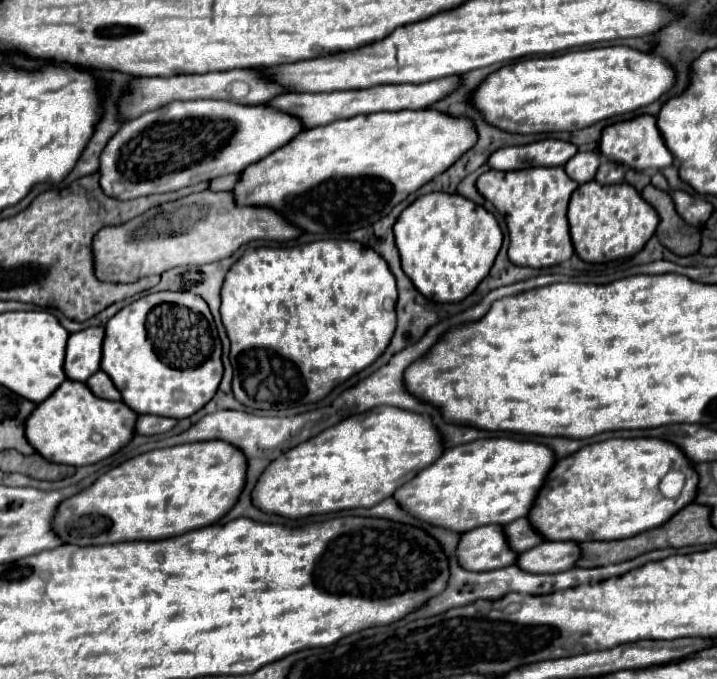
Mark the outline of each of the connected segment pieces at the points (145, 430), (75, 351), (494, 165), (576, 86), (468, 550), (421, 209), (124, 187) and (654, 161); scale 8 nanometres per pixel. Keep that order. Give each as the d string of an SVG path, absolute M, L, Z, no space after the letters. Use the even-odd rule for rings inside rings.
M139 415L137 417L137 427L135 427L135 435L159 435L159 433L167 433L175 427L175 419L167 419L167 417L155 417L155 415Z
M89 327L69 335L65 365L63 365L65 373L69 373L69 379L87 381L91 373L99 371L103 337L105 337L103 327Z
M543 139L521 147L503 147L489 157L489 167L497 171L515 171L525 167L565 165L577 153L577 145L559 139Z
M593 47L567 51L553 57L521 59L505 65L481 81L481 85L471 93L469 103L483 115L489 125L495 125L507 133L557 133L585 129L603 119L637 111L667 93L673 87L673 81L673 69L665 59L657 55L647 55L631 47Z
M485 525L461 535L457 561L463 569L501 569L515 563L517 553L509 549L503 527Z
M427 193L415 199L399 215L393 233L403 271L435 303L457 303L471 295L489 275L503 241L495 215L459 193Z
M213 99L173 101L161 109L149 111L133 121L123 123L121 129L109 139L99 157L101 189L107 193L107 197L125 201L153 193L177 191L181 187L195 185L199 181L211 181L229 173L241 173L247 165L267 157L271 151L291 141L299 131L301 123L295 117L281 111L271 111L263 105L237 105L231 101Z
M639 115L639 117L629 119L629 121L619 121L619 123L607 125L603 129L599 149L607 159L611 159L615 163L623 163L623 165L627 165L635 171L665 169L673 163L673 155L665 147L665 141L663 141L659 129L657 129L657 121L655 121L653 115Z

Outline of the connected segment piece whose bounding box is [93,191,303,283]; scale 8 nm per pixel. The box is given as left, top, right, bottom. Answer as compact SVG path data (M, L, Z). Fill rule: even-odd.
M201 191L153 207L123 225L101 229L93 241L95 275L109 283L133 283L147 275L161 275L173 267L203 265L225 259L243 243L253 239L291 241L301 233L301 229L289 225L273 209L235 205L231 191ZM137 231L149 233L137 235Z

